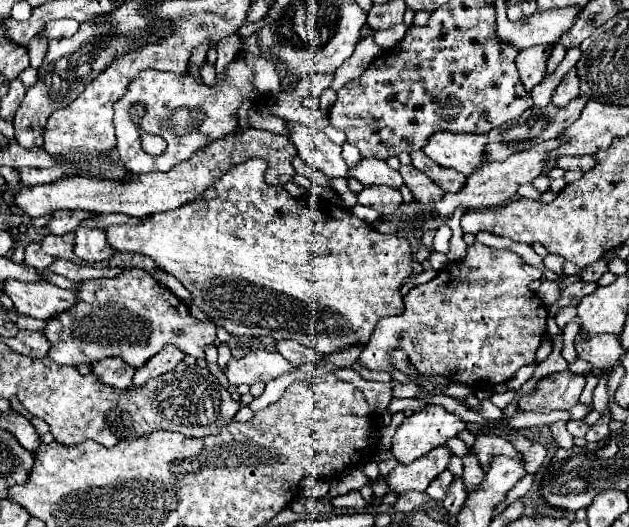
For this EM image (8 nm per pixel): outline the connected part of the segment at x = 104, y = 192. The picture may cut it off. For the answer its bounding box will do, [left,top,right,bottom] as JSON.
[16,128,296,218]

